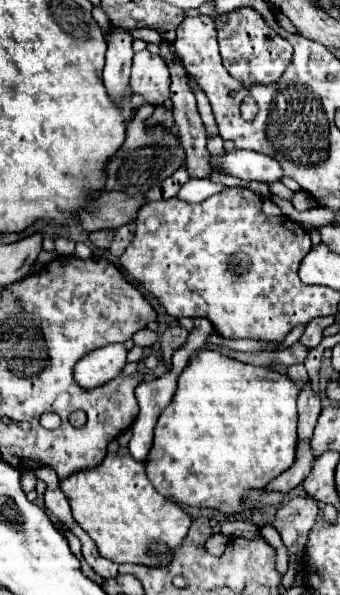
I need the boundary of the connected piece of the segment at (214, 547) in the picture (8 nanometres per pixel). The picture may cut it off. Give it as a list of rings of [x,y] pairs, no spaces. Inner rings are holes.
[[[216,533],[216,535],[212,535],[212,537],[206,541],[206,551],[208,551],[210,555],[222,555],[226,543],[228,543],[228,537],[222,535],[222,533]]]

